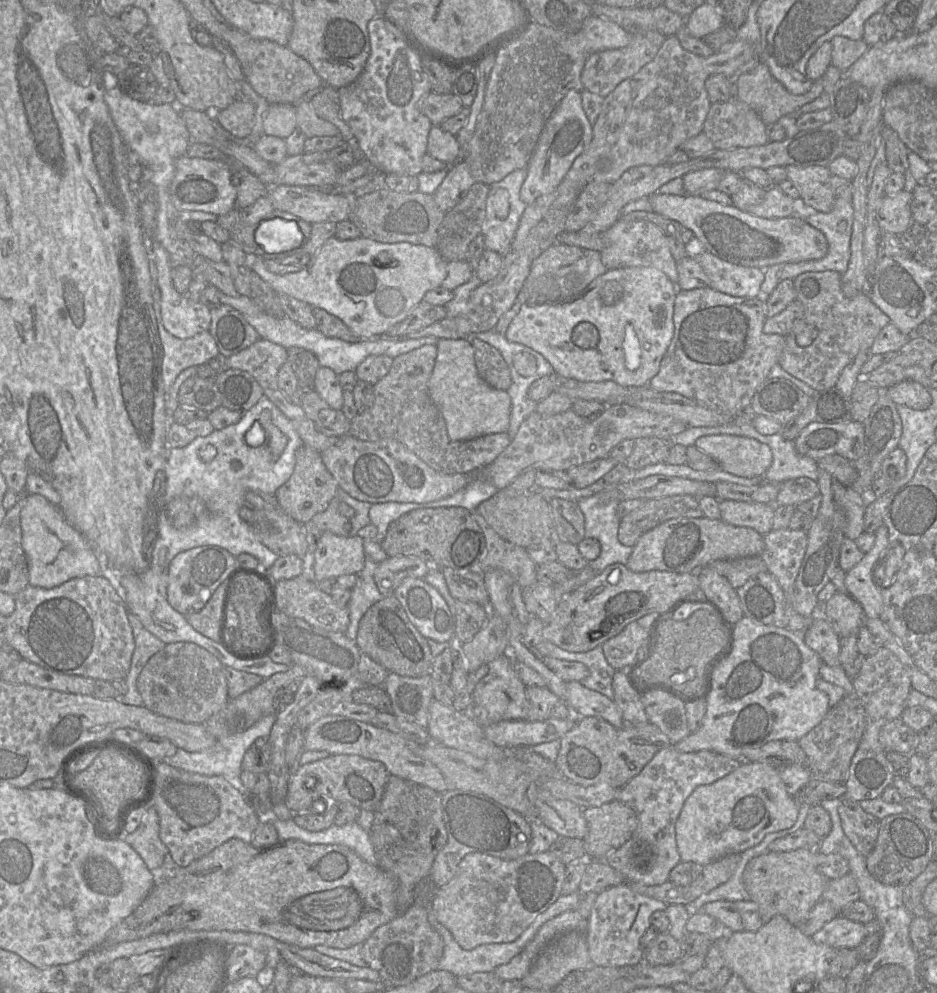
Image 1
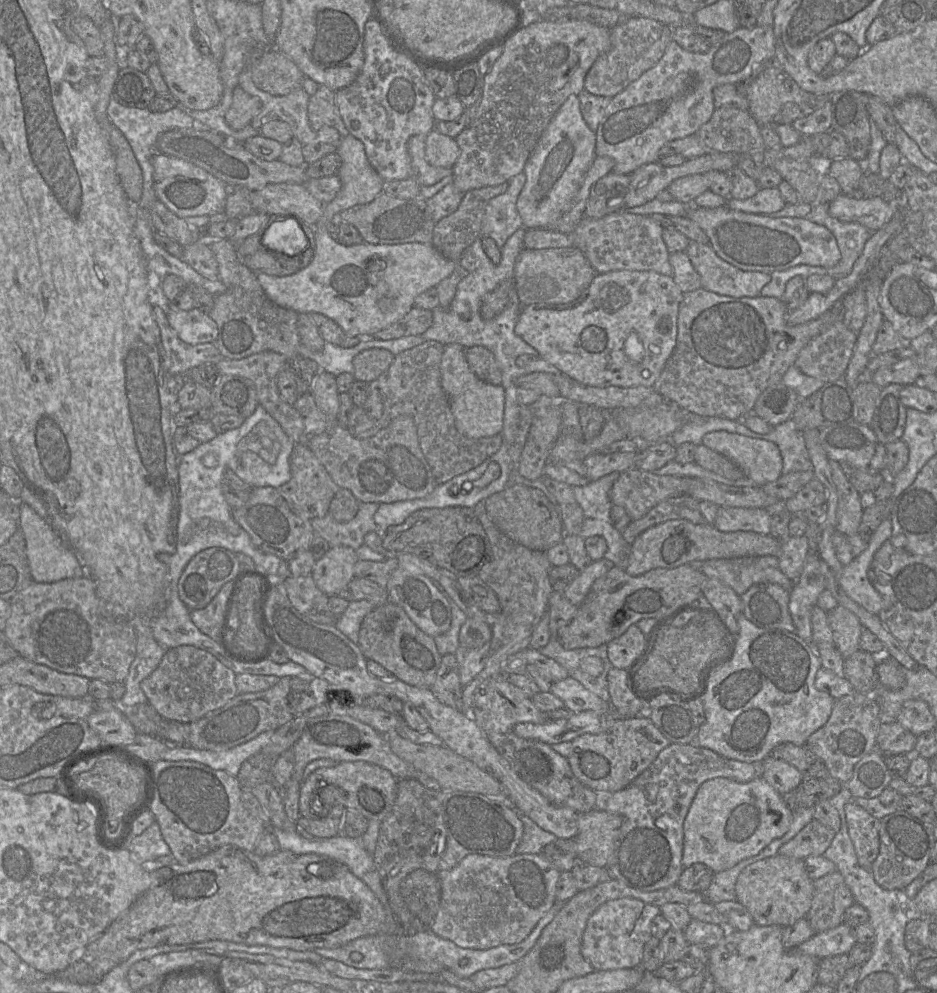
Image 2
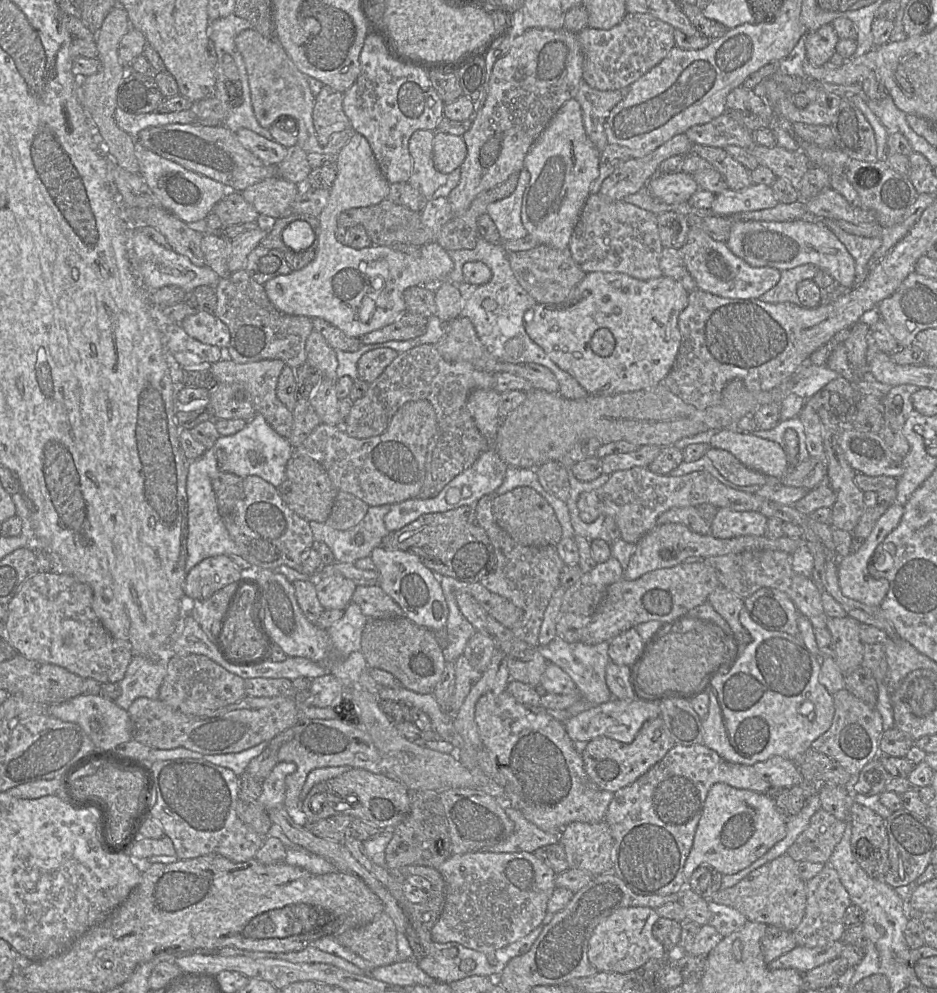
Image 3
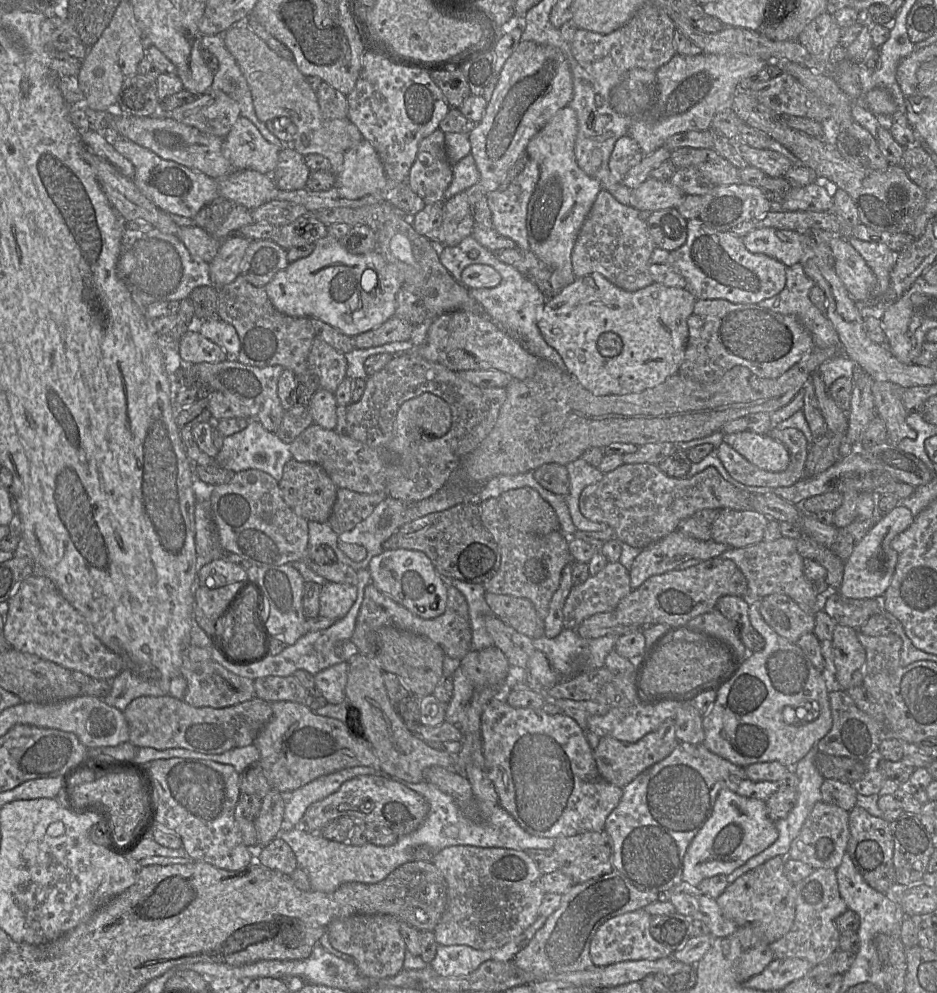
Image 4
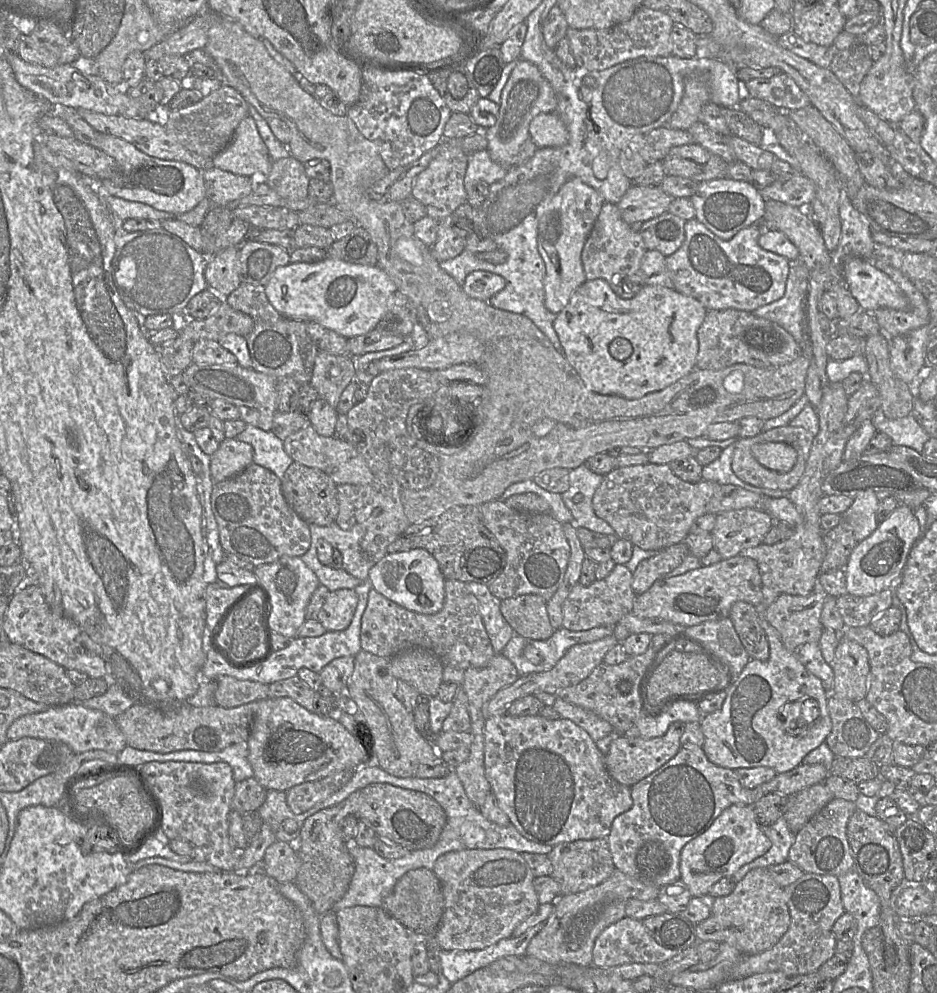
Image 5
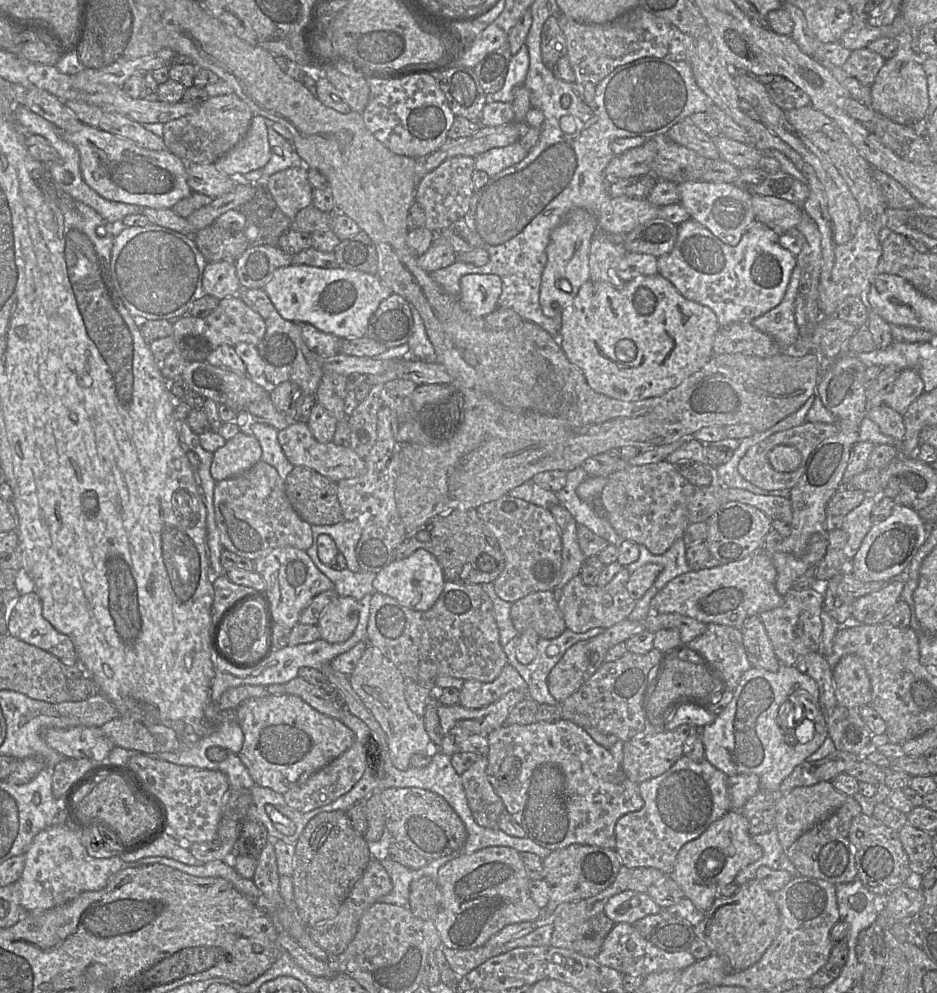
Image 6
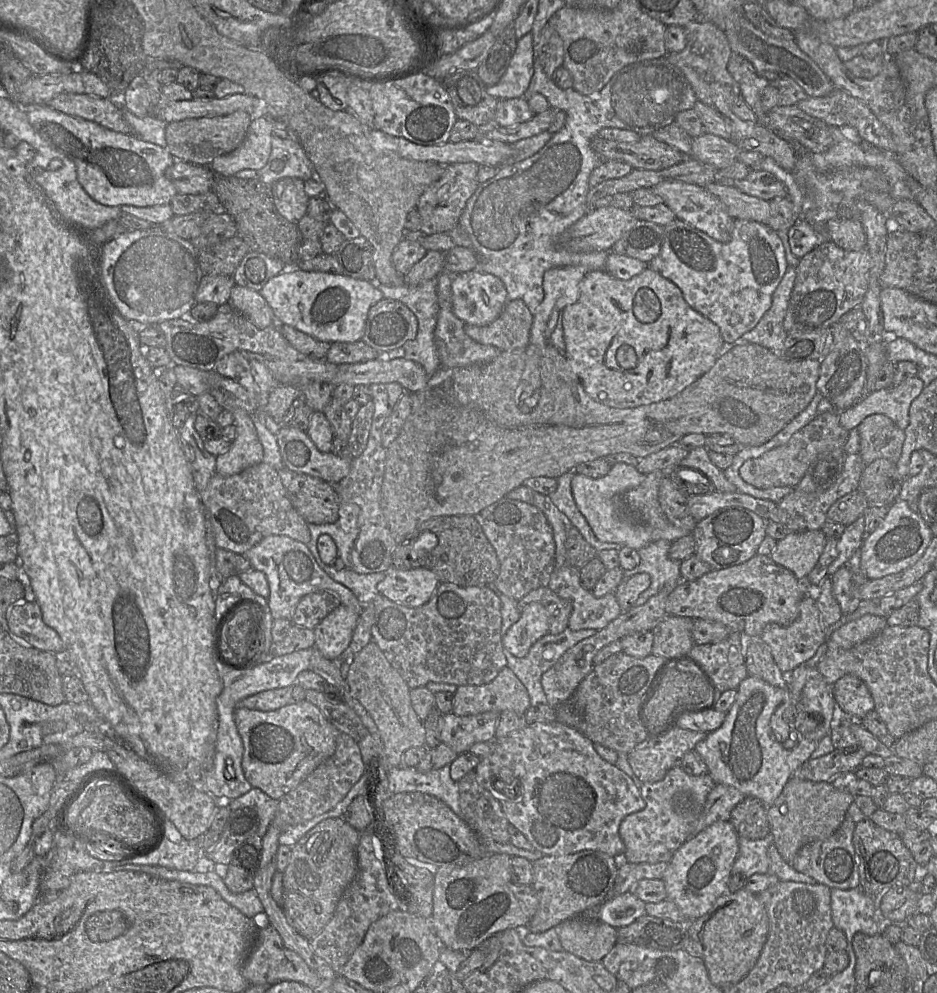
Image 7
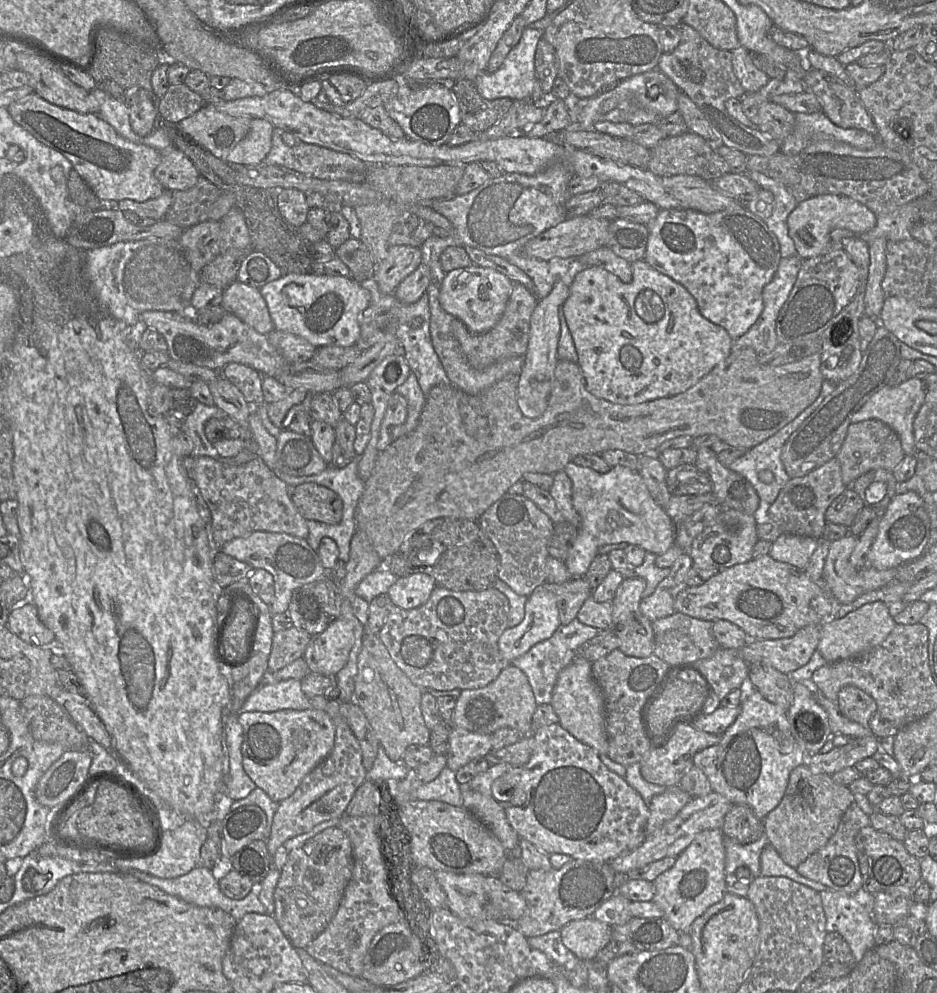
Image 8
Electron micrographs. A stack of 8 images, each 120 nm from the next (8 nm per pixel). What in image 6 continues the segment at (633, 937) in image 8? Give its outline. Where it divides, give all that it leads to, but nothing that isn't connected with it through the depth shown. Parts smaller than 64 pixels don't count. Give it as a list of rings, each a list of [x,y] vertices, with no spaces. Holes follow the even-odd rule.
[[[665,911],[647,915],[636,921],[634,926],[646,940],[667,952],[688,950],[696,938],[694,926]]]

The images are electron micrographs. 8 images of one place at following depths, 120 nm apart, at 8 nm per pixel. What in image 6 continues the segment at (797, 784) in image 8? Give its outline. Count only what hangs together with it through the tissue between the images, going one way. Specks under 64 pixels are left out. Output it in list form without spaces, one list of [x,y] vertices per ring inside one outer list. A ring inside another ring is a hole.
[[[822,781],[811,786],[795,787],[788,793],[777,794],[775,829],[784,851],[787,851],[807,830],[839,809],[848,797],[843,792],[838,791],[831,781]]]

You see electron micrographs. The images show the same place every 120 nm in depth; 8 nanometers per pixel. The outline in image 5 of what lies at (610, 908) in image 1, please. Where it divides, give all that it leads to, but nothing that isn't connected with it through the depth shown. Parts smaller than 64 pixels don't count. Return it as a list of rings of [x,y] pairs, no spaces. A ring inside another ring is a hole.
[[[625,916],[608,925],[597,936],[592,950],[592,965],[599,968],[609,968],[632,963],[662,964],[678,953],[679,951],[659,945],[649,934],[642,920]]]

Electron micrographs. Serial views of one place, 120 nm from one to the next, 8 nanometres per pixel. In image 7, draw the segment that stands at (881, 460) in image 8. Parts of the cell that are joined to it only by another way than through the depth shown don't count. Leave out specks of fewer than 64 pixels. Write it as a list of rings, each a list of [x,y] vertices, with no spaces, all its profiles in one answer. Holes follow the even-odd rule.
[[[872,414],[858,426],[860,437],[859,455],[865,465],[877,459],[888,459],[896,464],[905,441],[905,432],[889,417]]]

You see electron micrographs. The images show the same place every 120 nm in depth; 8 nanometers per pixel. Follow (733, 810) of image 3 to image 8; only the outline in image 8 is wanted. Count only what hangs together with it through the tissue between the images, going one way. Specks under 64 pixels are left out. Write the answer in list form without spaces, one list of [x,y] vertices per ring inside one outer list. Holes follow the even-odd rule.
[[[722,829],[700,832],[677,856],[675,864],[654,881],[652,901],[663,911],[664,919],[678,932],[688,932],[692,922],[726,893],[725,848]]]

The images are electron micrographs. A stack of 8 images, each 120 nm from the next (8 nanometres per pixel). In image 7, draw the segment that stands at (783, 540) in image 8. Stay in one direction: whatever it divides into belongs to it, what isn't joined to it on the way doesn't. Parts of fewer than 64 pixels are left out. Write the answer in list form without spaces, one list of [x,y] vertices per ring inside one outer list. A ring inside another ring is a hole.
[[[821,529],[791,532],[777,541],[770,557],[789,569],[796,578],[805,581],[822,554],[825,543],[826,535]]]

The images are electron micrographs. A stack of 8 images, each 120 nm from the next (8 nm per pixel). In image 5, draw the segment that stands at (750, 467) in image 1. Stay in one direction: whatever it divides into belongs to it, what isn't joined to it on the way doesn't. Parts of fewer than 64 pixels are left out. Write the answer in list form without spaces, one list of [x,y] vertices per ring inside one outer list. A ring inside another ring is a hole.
[[[764,442],[751,448],[755,459],[764,467],[779,473],[789,472],[795,465],[797,453],[785,442]]]

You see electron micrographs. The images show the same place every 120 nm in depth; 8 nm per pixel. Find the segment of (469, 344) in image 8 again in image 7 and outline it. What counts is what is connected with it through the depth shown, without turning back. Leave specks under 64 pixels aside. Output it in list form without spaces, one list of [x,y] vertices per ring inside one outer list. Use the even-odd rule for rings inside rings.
[[[515,299],[507,301],[502,312],[491,323],[483,326],[465,323],[464,331],[470,338],[480,344],[493,345],[501,351],[514,350],[525,348],[529,344],[532,322],[533,315],[526,304],[520,299]]]

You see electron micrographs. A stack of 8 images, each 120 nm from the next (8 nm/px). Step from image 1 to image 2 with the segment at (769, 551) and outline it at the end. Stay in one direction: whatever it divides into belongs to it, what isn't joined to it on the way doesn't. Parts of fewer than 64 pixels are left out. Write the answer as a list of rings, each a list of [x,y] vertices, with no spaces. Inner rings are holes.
[[[788,536],[781,540],[781,552],[778,557],[781,571],[792,581],[796,581],[804,567],[809,552],[809,541],[804,536]]]

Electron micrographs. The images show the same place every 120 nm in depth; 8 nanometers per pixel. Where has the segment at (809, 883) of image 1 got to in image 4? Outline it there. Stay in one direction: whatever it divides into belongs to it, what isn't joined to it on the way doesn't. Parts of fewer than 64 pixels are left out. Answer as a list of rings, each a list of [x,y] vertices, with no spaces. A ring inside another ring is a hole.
[[[776,856],[749,870],[715,898],[723,915],[738,927],[749,926],[768,944],[783,937],[795,918],[795,887],[785,875],[786,857]]]

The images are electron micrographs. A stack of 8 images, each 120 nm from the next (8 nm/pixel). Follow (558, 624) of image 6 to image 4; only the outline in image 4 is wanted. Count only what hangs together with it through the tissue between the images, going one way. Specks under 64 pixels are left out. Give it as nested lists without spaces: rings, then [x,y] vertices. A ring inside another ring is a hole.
[[[487,591],[485,600],[491,608],[492,614],[518,632],[531,639],[544,635],[544,621],[539,619],[530,600]]]

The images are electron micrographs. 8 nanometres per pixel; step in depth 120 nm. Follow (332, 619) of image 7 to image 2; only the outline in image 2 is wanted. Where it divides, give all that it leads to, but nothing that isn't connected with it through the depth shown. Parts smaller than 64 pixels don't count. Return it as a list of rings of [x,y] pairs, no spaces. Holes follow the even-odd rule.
[[[334,546],[315,562],[311,576],[316,586],[327,596],[336,596],[355,577],[354,566],[358,561],[356,550],[347,546]]]

